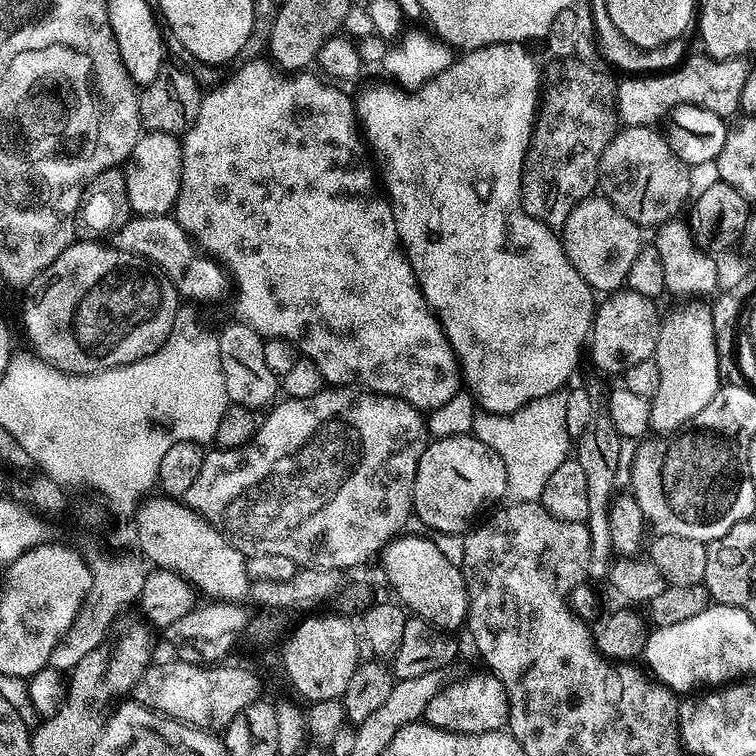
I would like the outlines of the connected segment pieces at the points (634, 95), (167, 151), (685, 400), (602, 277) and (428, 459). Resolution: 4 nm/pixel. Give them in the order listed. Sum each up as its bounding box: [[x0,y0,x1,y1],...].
[[614,54,749,128],[122,131,182,216],[649,302,722,434],[562,194,641,294],[412,434,505,528]]

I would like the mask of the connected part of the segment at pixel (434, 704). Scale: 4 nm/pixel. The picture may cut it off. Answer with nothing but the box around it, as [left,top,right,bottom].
[423,671,508,732]

